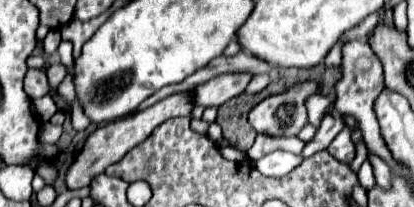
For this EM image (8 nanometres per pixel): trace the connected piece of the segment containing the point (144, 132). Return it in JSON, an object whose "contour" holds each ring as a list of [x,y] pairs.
{"contour":[[[181,92],[181,94],[173,94],[161,102],[157,102],[155,106],[151,108],[145,108],[137,114],[129,114],[129,118],[119,118],[115,122],[109,122],[109,124],[103,124],[99,128],[95,128],[91,132],[91,136],[87,138],[83,150],[79,152],[79,156],[75,158],[75,162],[71,164],[69,172],[67,172],[67,186],[71,190],[77,190],[77,188],[85,188],[89,186],[91,178],[95,174],[101,174],[105,172],[107,166],[115,164],[119,158],[123,158],[133,146],[137,146],[139,142],[143,142],[157,126],[161,126],[165,120],[171,120],[171,118],[177,118],[177,116],[187,116],[191,118],[191,110],[193,110],[193,94],[189,92]]]}

